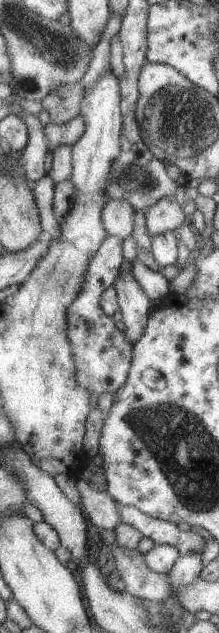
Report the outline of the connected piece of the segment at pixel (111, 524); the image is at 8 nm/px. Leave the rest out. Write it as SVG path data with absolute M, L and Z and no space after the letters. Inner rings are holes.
M76 478L74 485L84 511L94 525L101 530L115 530L123 522L119 503L110 493L94 489L85 478Z

